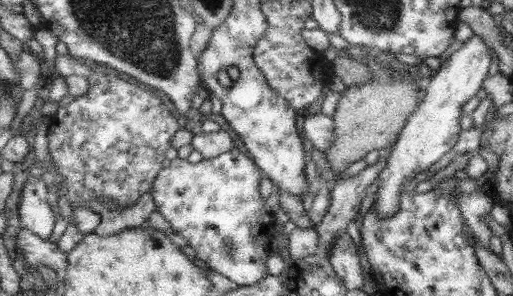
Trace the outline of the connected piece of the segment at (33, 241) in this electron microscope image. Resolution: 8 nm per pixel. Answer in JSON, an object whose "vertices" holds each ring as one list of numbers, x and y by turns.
{"vertices":[[21,227,16,237,20,251,33,255,35,262,58,271,59,274,65,273,68,269,69,253,62,251,58,243,47,241,26,227]]}

